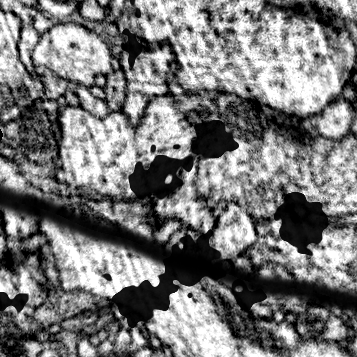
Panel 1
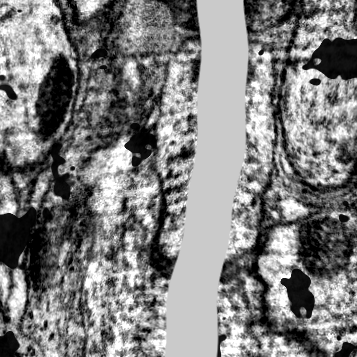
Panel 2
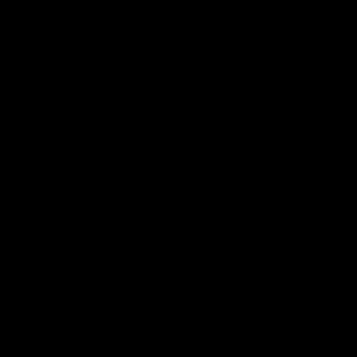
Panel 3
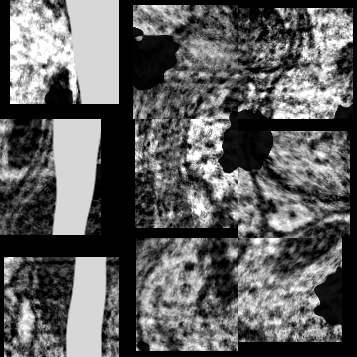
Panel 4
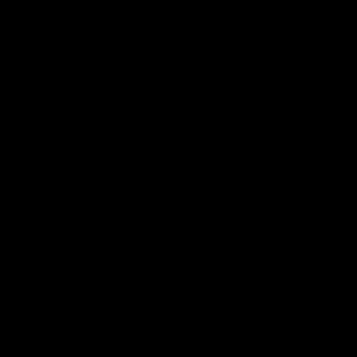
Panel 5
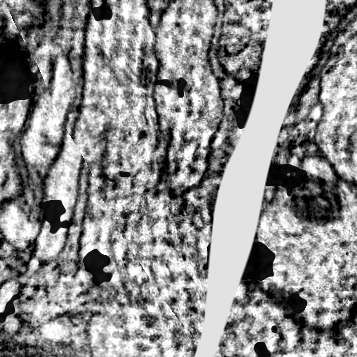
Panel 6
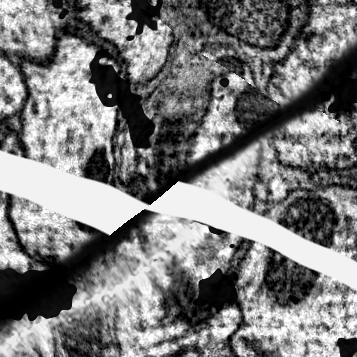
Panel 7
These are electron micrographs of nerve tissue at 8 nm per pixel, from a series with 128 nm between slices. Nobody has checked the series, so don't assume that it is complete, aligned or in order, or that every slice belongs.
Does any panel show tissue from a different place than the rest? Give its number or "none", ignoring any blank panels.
1

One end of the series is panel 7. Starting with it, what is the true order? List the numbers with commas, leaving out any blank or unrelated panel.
7, 4, 2, 6

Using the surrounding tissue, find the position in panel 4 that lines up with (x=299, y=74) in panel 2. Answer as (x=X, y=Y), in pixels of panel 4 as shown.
(x=278, y=92)

